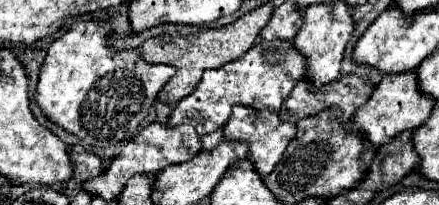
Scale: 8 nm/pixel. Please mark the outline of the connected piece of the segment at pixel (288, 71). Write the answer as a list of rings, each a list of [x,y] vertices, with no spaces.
[[[272,40],[272,42],[256,42],[242,58],[224,64],[216,70],[206,70],[200,84],[192,94],[182,98],[168,116],[168,126],[174,128],[178,124],[190,124],[196,128],[196,134],[202,138],[220,126],[232,114],[232,106],[248,106],[252,110],[272,110],[278,112],[282,102],[292,92],[294,84],[304,78],[306,62],[304,56],[294,48],[290,40]]]

